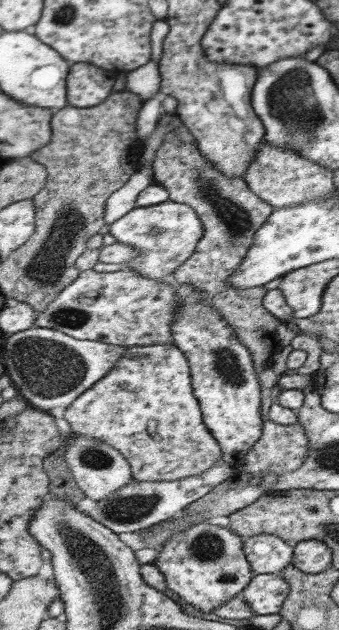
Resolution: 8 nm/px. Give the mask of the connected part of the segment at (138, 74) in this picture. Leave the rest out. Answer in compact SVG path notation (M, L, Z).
M152 58L148 64L128 72L128 91L134 92L144 100L150 100L161 91L162 73L160 58Z

